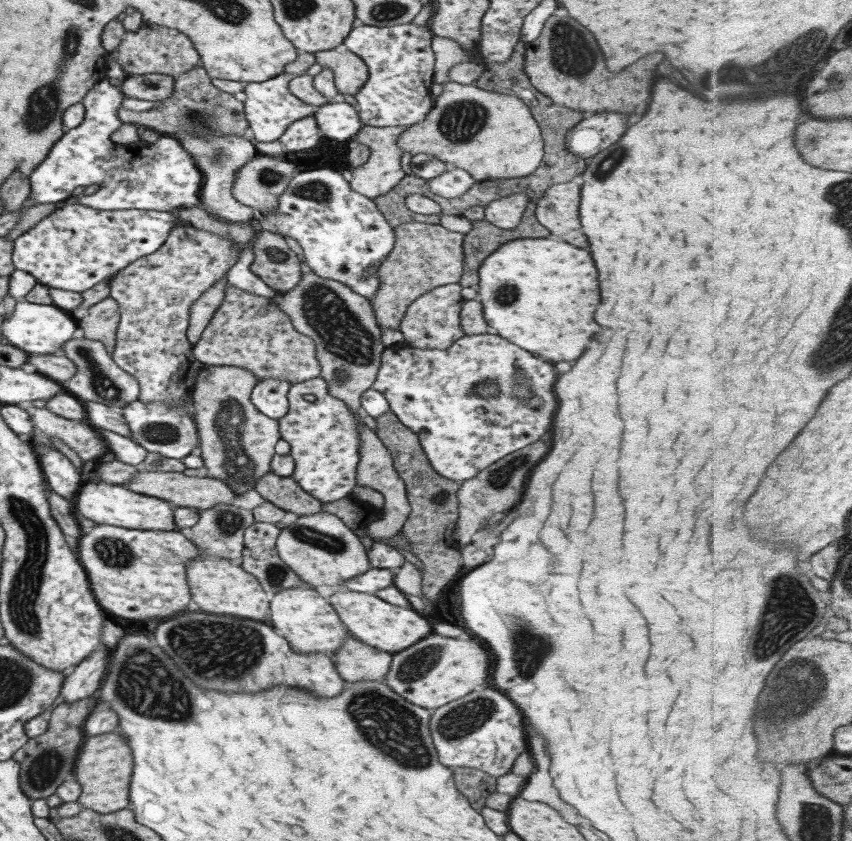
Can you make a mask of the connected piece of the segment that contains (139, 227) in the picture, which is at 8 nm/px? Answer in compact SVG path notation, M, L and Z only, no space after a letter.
M67 201L13 242L13 265L49 288L84 293L102 280L111 279L137 258L156 252L174 225L175 218L168 212L102 211Z

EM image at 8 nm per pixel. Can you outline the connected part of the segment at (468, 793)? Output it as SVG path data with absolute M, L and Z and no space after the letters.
M453 768L457 789L478 808L486 807L486 799L496 792L497 778L476 768Z

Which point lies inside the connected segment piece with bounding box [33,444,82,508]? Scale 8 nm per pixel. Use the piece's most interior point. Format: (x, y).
(62, 477)

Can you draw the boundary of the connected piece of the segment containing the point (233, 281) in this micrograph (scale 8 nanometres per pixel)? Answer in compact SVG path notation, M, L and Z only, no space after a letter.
M250 220L250 224L255 230L255 236L244 244L238 262L230 267L226 281L230 286L245 290L248 294L257 294L258 296L273 298L273 296L276 296L277 291L272 290L259 276L256 276L250 270L250 266L252 266L252 261L254 260L253 242L257 234L263 231L261 224L257 220Z

